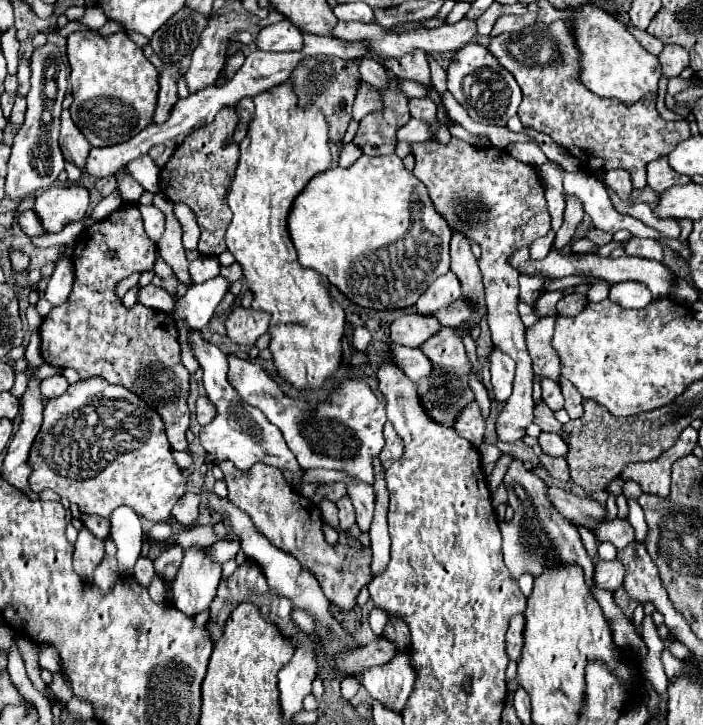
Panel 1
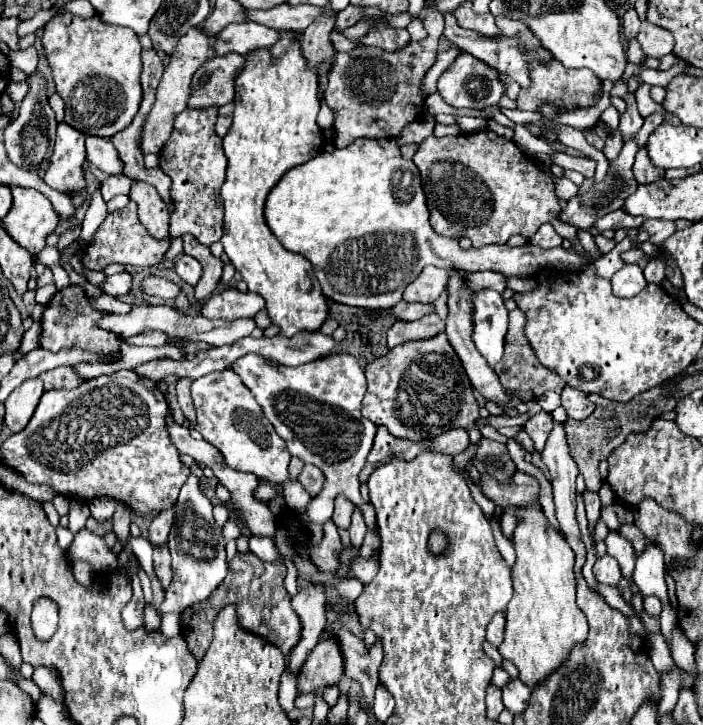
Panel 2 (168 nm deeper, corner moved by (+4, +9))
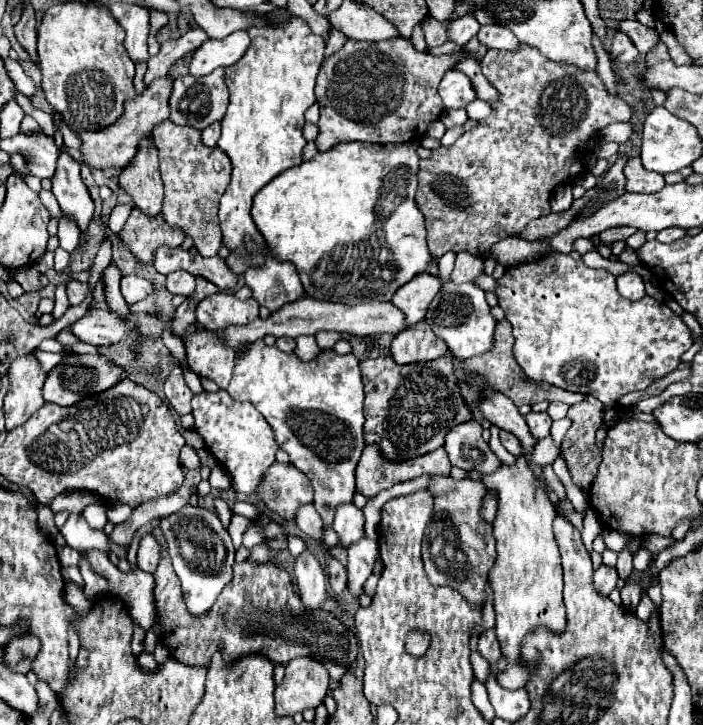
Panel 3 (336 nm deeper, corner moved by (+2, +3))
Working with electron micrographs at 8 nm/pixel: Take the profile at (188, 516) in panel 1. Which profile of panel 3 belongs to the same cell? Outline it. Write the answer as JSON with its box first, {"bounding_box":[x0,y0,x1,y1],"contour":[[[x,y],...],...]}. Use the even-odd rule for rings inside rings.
{"bounding_box":[138,532,162,574],"contour":[[[152,532],[144,534],[140,540],[140,548],[138,548],[138,568],[154,574],[154,570],[160,562],[160,552],[162,552],[162,548],[160,548],[158,540],[154,538],[154,534]]]}

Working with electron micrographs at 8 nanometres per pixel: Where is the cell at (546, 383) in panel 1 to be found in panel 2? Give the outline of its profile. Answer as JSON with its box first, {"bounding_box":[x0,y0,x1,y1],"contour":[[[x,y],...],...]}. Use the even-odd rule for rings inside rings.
{"bounding_box":[538,392,560,412],"contour":[[[546,392],[546,394],[538,400],[538,404],[542,406],[542,410],[554,412],[554,410],[560,406],[560,394],[556,394],[556,392]]]}

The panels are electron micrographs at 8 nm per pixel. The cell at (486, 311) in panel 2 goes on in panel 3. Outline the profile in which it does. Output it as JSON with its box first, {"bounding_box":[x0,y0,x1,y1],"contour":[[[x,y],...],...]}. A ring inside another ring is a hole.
{"bounding_box":[426,284,496,360],"contour":[[[444,284],[438,296],[430,302],[426,322],[432,326],[434,334],[448,344],[458,360],[486,354],[486,350],[492,350],[494,346],[496,318],[486,302],[486,292],[476,284]]]}

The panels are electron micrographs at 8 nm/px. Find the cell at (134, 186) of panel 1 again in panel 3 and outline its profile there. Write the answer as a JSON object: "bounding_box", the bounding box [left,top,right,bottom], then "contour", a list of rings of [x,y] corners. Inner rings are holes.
{"bounding_box":[60,124,82,150],"contour":[[[60,124],[60,130],[62,130],[62,134],[64,134],[64,144],[66,144],[68,148],[76,148],[76,150],[82,148],[82,140],[80,140],[66,124]]]}

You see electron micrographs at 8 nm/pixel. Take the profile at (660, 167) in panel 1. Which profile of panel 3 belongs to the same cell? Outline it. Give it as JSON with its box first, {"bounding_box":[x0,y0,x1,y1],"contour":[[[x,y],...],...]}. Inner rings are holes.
{"bounding_box":[624,158,664,194],"contour":[[[632,158],[626,168],[624,168],[624,174],[626,174],[626,190],[628,192],[644,192],[644,194],[652,194],[652,192],[658,192],[664,188],[664,176],[658,174],[658,172],[650,172],[642,166],[640,158]]]}

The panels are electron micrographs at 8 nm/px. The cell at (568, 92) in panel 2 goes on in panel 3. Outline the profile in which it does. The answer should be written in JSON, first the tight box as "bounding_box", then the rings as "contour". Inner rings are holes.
{"bounding_box":[416,42,632,259],"contour":[[[520,42],[518,50],[488,50],[480,62],[484,76],[500,92],[502,100],[492,102],[494,114],[480,120],[478,128],[460,136],[448,148],[432,150],[432,158],[420,160],[416,202],[426,218],[428,244],[434,256],[467,251],[481,259],[489,258],[491,246],[506,236],[518,236],[528,222],[550,214],[550,199],[558,184],[567,184],[584,170],[578,146],[594,138],[606,124],[632,118],[632,106],[622,98],[610,98],[596,72],[578,70],[570,64],[550,62]]]}

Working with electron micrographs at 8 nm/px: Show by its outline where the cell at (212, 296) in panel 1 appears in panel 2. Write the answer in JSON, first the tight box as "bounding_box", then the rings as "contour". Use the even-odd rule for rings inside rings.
{"bounding_box":[142,274,180,300],"contour":[[[150,274],[150,276],[146,276],[146,278],[142,280],[142,292],[148,294],[148,296],[164,298],[164,300],[174,300],[174,298],[178,296],[180,288],[178,288],[174,282],[170,282],[170,280],[164,280],[164,278],[160,278],[160,276]]]}

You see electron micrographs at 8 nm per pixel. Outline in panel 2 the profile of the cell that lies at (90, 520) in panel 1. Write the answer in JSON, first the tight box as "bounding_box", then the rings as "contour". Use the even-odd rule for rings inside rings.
{"bounding_box":[86,518,112,536],"contour":[[[90,518],[90,520],[88,520],[88,524],[86,524],[86,528],[88,528],[90,532],[94,532],[94,534],[106,536],[106,534],[112,530],[112,520],[106,520],[106,522],[96,522],[94,518]]]}

